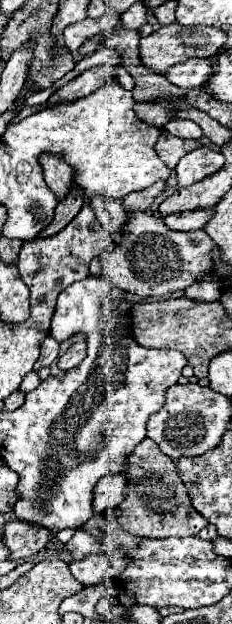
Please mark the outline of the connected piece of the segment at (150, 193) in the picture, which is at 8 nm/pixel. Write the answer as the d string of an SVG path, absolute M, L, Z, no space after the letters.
M159 180L159 182L153 184L151 188L145 188L145 190L141 190L141 192L133 192L133 194L125 196L123 206L125 206L125 210L133 210L133 208L147 210L163 190L165 190L165 180Z

